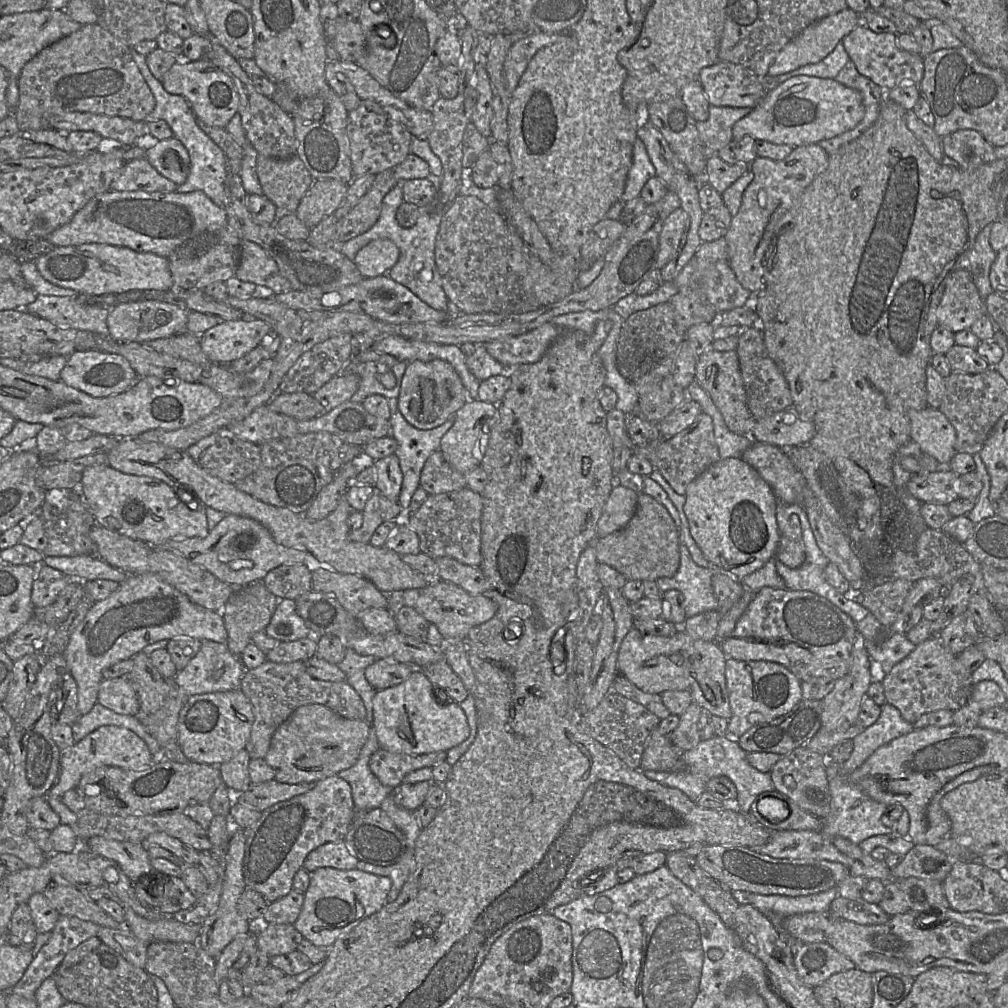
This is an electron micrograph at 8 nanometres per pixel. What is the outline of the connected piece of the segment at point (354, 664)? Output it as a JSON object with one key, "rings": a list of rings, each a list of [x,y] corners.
{"rings":[[[346,648],[344,659],[338,664],[345,673],[346,682],[352,686],[361,697],[366,709],[365,720],[371,724],[373,717],[373,698],[376,689],[365,677],[366,668],[376,660],[370,655],[362,655],[351,648]]]}

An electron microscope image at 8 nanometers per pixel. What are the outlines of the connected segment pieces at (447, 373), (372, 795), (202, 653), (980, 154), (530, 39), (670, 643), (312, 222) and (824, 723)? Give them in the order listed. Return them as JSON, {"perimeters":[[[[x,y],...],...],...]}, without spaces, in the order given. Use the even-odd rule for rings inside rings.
{"perimeters":[[[[435,359],[407,362],[398,397],[398,408],[415,428],[429,430],[442,425],[467,402],[468,396],[462,380],[451,364]]],[[[371,728],[356,763],[338,774],[351,786],[357,813],[380,808],[383,800],[392,793],[370,769],[370,758],[379,748],[375,730]]],[[[200,640],[199,652],[172,678],[186,697],[212,692],[240,689],[241,679],[246,671],[240,658],[233,655],[226,644],[211,640]]],[[[957,130],[942,137],[942,149],[946,157],[957,162],[964,170],[994,161],[994,147],[975,130]]],[[[535,32],[521,38],[511,46],[503,65],[505,85],[510,95],[516,89],[533,56],[554,42],[557,34],[559,33]]],[[[633,627],[623,639],[618,653],[619,674],[627,677],[646,693],[668,690],[688,691],[693,703],[711,715],[728,720],[731,717],[725,680],[726,657],[717,642],[694,639],[680,629],[673,636],[656,636]]],[[[314,180],[301,199],[296,215],[309,229],[312,229],[339,208],[346,192],[347,184],[340,180]]],[[[858,633],[852,648],[849,671],[836,681],[833,689],[821,700],[821,728],[819,731],[842,732],[854,725],[861,703],[866,698],[867,690],[872,682],[870,662],[864,638]]]]}

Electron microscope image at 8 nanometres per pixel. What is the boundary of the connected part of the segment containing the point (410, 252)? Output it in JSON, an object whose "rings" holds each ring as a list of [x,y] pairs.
{"rings":[[[399,184],[395,186],[392,190],[390,190],[384,197],[381,214],[376,224],[367,232],[339,244],[338,248],[348,259],[354,261],[358,251],[362,249],[364,246],[366,246],[367,244],[369,244],[371,241],[378,240],[378,239],[389,239],[393,241],[399,248],[400,256],[397,263],[388,271],[387,275],[394,281],[407,287],[411,292],[413,292],[416,296],[418,296],[422,301],[424,301],[433,309],[439,311],[447,311],[449,299],[442,287],[441,276],[439,274],[435,262],[435,244],[436,244],[437,234],[439,232],[440,223],[441,223],[442,208],[437,207],[437,201],[435,202],[435,208],[421,208],[422,213],[418,218],[416,224],[410,228],[404,228],[401,225],[399,225],[396,219],[397,209],[403,202],[404,200],[403,200],[402,188],[401,185]]]}

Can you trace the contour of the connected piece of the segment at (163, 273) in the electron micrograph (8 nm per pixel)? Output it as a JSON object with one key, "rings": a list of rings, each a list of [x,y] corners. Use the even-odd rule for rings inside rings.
{"rings":[[[86,243],[56,247],[39,257],[35,264],[49,282],[84,295],[119,294],[131,290],[168,291],[174,287],[168,258],[110,244]]]}

